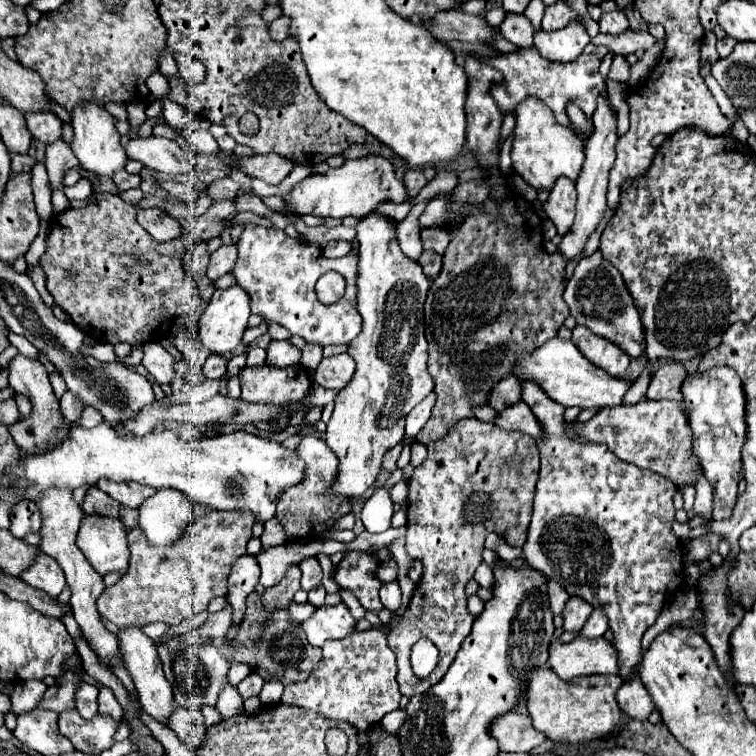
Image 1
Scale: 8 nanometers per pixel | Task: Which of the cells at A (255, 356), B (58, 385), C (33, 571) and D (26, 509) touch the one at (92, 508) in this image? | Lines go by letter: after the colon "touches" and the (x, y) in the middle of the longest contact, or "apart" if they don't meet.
A: apart
B: apart
C: apart
D: apart

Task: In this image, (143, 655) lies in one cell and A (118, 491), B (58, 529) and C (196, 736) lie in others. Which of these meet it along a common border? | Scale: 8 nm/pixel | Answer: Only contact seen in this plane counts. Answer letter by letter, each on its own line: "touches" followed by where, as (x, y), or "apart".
A: apart
B: touches (117, 640)
C: touches (171, 713)

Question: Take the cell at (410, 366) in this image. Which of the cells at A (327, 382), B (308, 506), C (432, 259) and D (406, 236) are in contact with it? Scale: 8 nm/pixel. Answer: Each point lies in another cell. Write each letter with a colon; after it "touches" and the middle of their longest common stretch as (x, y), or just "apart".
A: touches (353, 371)
B: touches (337, 473)
C: touches (423, 271)
D: touches (400, 247)

